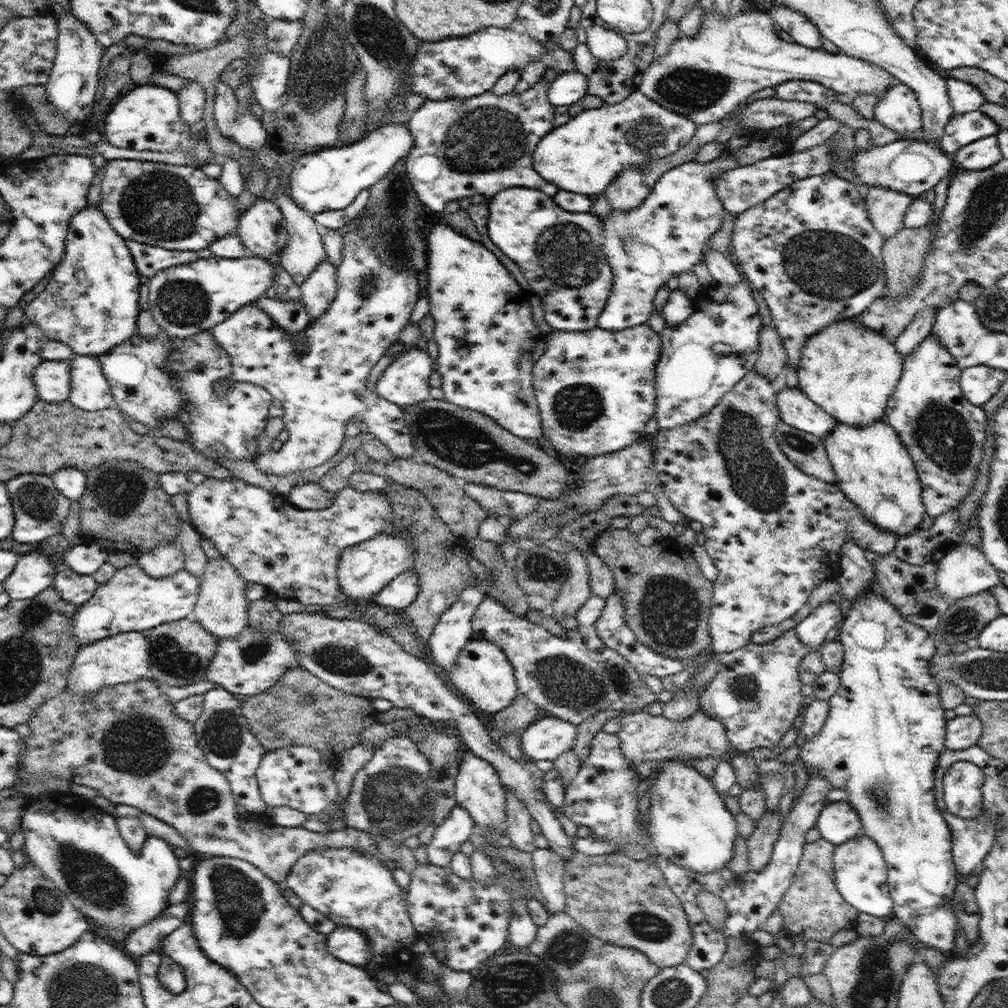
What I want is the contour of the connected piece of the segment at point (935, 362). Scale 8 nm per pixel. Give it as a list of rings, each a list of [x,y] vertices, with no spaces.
[[[929,334],[914,352],[904,357],[900,381],[890,395],[885,410],[884,419],[896,431],[914,461],[922,483],[922,502],[928,516],[932,518],[952,510],[955,506],[961,506],[969,490],[973,488],[978,464],[984,454],[986,412],[983,407],[977,407],[963,395],[959,386],[961,371],[950,351],[946,350],[933,334]]]

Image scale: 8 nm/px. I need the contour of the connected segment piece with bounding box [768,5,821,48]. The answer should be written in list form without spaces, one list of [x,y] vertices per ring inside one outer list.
[[[772,5],[768,11],[775,24],[788,32],[795,43],[810,48],[821,47],[818,27],[805,14],[786,5]]]

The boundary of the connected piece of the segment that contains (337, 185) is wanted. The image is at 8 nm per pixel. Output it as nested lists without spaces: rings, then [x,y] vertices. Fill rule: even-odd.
[[[408,121],[390,122],[365,138],[348,146],[331,146],[313,153],[299,154],[292,164],[290,196],[294,202],[313,216],[328,210],[346,208],[365,188],[380,182],[396,162],[404,162],[414,148]]]

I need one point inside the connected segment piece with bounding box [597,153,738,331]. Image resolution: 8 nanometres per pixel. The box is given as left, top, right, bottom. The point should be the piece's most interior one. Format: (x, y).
(646, 246)

